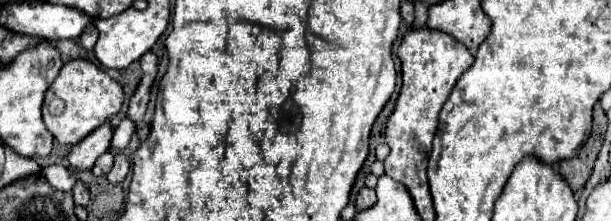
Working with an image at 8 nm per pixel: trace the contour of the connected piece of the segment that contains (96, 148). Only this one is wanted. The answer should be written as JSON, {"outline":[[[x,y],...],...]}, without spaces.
{"outline":[[[104,123],[100,129],[94,129],[88,137],[84,137],[78,145],[72,147],[68,161],[74,169],[92,169],[96,159],[110,149],[114,129],[110,123]]]}

